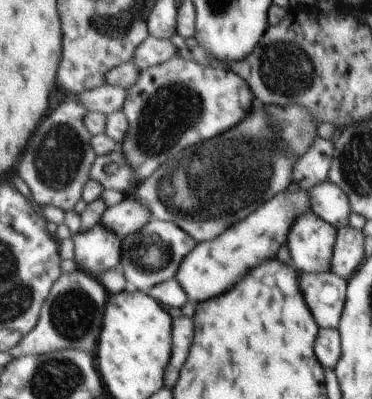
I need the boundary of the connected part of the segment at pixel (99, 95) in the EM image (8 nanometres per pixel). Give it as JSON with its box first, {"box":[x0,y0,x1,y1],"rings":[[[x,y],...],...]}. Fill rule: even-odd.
{"box":[77,85,126,115],"rings":[[[107,85],[105,88],[92,89],[77,95],[88,112],[101,112],[109,115],[123,110],[126,89],[121,86]]]}

